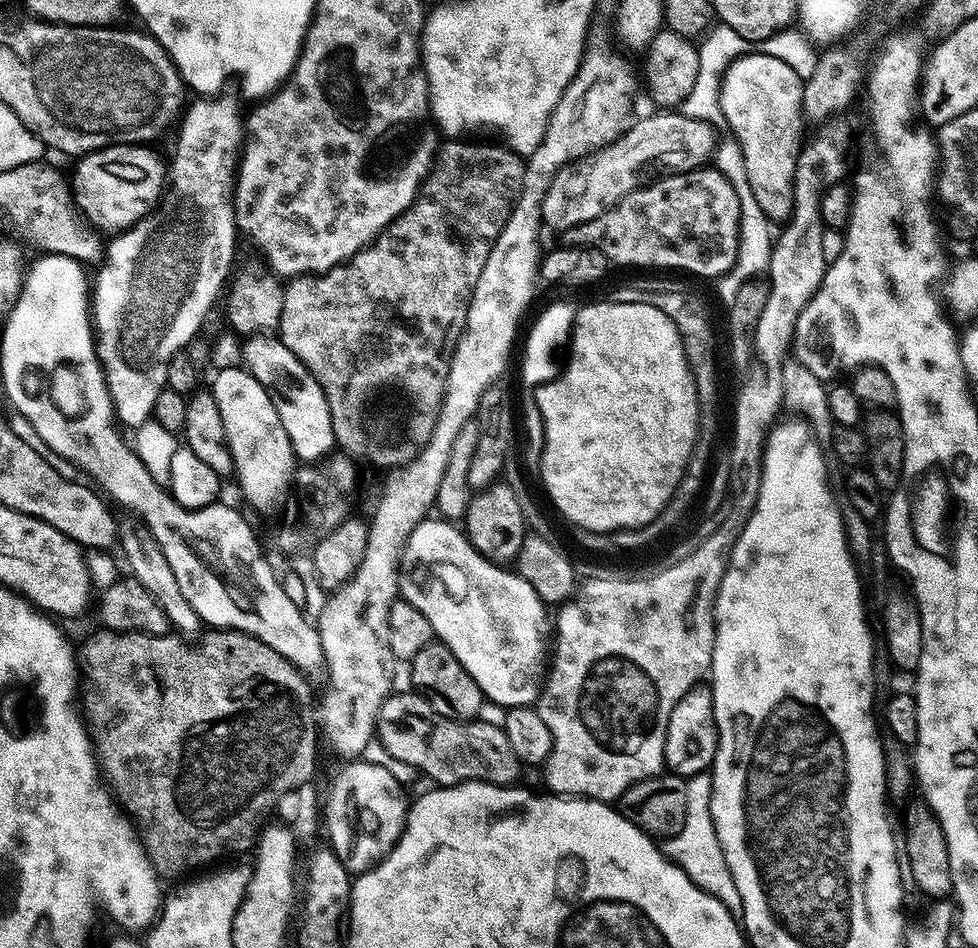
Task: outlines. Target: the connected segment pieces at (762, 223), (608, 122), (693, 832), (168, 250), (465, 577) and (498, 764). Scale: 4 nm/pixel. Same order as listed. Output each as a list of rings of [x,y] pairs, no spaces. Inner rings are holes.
[[[735,138],[721,139],[716,145],[714,153],[714,167],[734,186],[734,194],[738,194],[738,210],[740,211],[740,241],[738,242],[738,254],[734,266],[715,281],[716,288],[724,302],[730,302],[735,298],[736,292],[747,280],[759,277],[767,273],[768,263],[772,257],[772,245],[774,243],[774,224],[768,220],[762,212],[754,193],[750,190],[749,179],[746,176],[746,162],[743,160],[743,147]]]
[[[599,22],[591,25],[584,49],[584,57],[580,60],[578,70],[574,78],[566,86],[558,106],[552,111],[552,117],[548,120],[546,134],[542,138],[542,146],[534,150],[534,154],[527,157],[524,166],[524,181],[528,184],[528,196],[521,196],[524,200],[536,200],[536,196],[544,196],[548,193],[552,179],[563,168],[574,160],[583,160],[594,152],[612,144],[627,130],[633,119],[632,99],[636,96],[636,80],[638,84],[638,72],[632,69],[632,64],[608,41],[608,32]]]
[[[700,772],[697,776],[687,777],[686,781],[686,820],[682,830],[663,841],[662,851],[697,886],[706,890],[706,894],[718,898],[718,902],[722,902],[726,910],[730,910],[733,914],[740,914],[742,894],[738,894],[738,886],[734,886],[734,874],[730,874],[730,866],[726,866],[726,854],[722,854],[722,846],[718,842],[718,834],[714,830],[714,818],[710,810],[712,773]]]
[[[220,94],[215,98],[196,98],[193,104],[191,101],[187,105],[186,111],[178,124],[180,137],[176,140],[176,153],[172,156],[172,164],[170,160],[170,187],[167,189],[162,203],[155,211],[145,216],[143,220],[107,241],[106,255],[98,268],[100,273],[94,276],[90,315],[94,325],[96,355],[100,357],[104,369],[104,379],[108,381],[108,392],[112,396],[115,417],[119,421],[121,419],[124,423],[129,424],[129,429],[132,430],[142,422],[146,422],[153,415],[158,396],[166,387],[167,376],[164,375],[164,368],[128,368],[128,356],[144,356],[144,348],[148,348],[148,356],[152,356],[152,360],[148,360],[148,364],[160,364],[160,360],[164,360],[164,352],[172,352],[172,348],[176,348],[179,352],[185,351],[189,347],[187,344],[199,334],[200,327],[203,326],[204,319],[208,316],[208,311],[216,304],[216,299],[219,296],[221,299],[222,293],[229,283],[230,273],[233,271],[232,255],[236,252],[236,236],[238,237],[234,189],[236,187],[238,157],[242,151],[242,112],[240,116],[239,106],[230,97],[224,95]]]
[[[443,518],[424,519],[420,525],[416,527],[410,534],[410,538],[404,547],[404,557],[400,560],[400,590],[399,595],[406,601],[410,602],[410,606],[414,606],[414,610],[422,610],[422,614],[426,614],[432,627],[435,639],[443,642],[448,649],[454,654],[454,658],[458,658],[458,662],[462,662],[462,666],[466,670],[466,674],[470,674],[470,678],[474,678],[474,682],[478,682],[478,686],[485,694],[489,701],[492,700],[496,704],[501,704],[501,709],[507,710],[517,708],[523,704],[535,705],[541,687],[546,679],[546,656],[544,660],[544,611],[546,605],[540,599],[540,595],[534,590],[534,586],[530,586],[530,582],[526,582],[515,570],[509,570],[507,567],[499,564],[493,564],[487,560],[478,550],[474,550],[474,546],[468,541],[467,535],[455,523],[449,522]],[[448,568],[452,571],[453,584],[448,588]]]
[[[442,717],[432,724],[432,740],[404,740],[404,726],[388,724],[386,730],[378,738],[384,745],[390,742],[390,754],[402,762],[417,768],[420,774],[429,776],[436,786],[451,786],[454,784],[469,784],[477,780],[483,784],[503,784],[512,786],[522,771],[520,759],[514,754],[510,741],[506,738],[503,727],[499,723],[487,724],[484,718],[475,720],[455,720]]]

